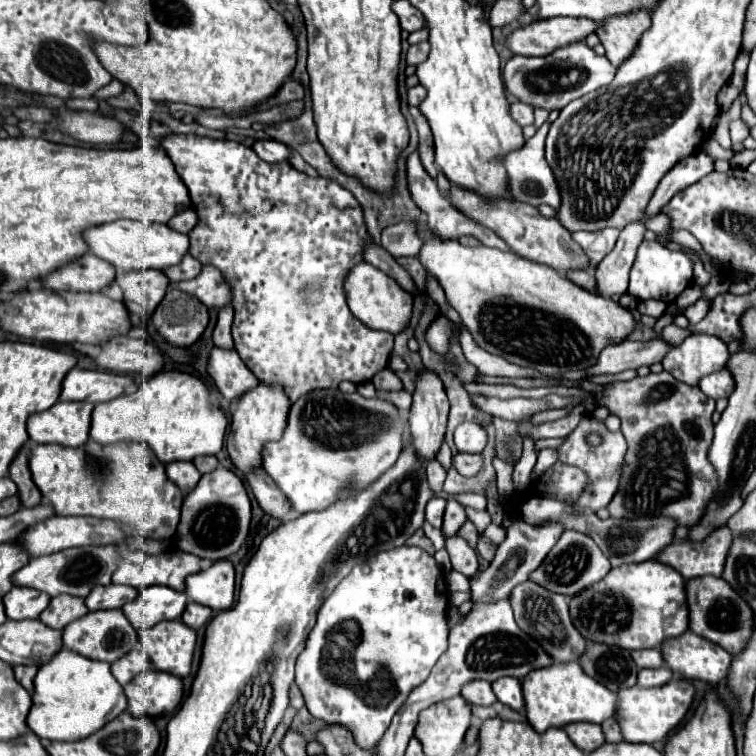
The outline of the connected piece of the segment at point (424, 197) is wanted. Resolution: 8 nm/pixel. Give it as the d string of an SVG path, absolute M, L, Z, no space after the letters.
M412 153L412 155L408 157L408 185L410 185L412 199L414 199L414 203L422 209L422 213L426 215L426 219L428 219L428 229L430 229L430 233L432 233L434 237L438 237L438 239L442 239L442 241L454 241L454 239L460 239L462 235L472 235L472 237L476 237L476 239L478 239L482 245L486 245L486 247L496 247L496 249L508 251L508 245L506 245L494 231L490 231L488 227L476 223L474 219L470 221L470 217L462 215L460 209L454 209L454 205L450 205L450 201L438 191L436 181L434 181L434 179L426 173L426 169L422 167L418 153Z

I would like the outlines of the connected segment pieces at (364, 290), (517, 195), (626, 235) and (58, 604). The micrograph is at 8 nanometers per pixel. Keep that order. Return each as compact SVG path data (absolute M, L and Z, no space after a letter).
M366 261L358 263L348 273L344 289L346 289L350 311L366 327L378 329L378 331L388 331L392 335L398 335L398 333L402 333L408 327L410 317L412 317L412 295L402 291L402 287L396 281L392 281L388 275L384 275L382 271L378 271L370 263L366 263Z
M544 123L538 129L538 133L526 141L526 145L522 149L508 153L502 161L504 161L504 167L510 175L510 193L514 199L528 203L528 205L534 205L534 207L546 203L546 205L552 205L554 209L558 209L560 207L560 189L558 189L558 183L554 179L550 165L544 159L544 139L546 139L548 129L550 129L550 123Z
M630 223L620 231L612 253L596 267L596 281L602 295L622 295L628 289L628 273L632 269L636 249L644 239L644 225Z
M58 595L40 613L40 619L44 621L44 625L48 625L52 629L64 629L70 621L76 621L78 617L82 617L86 613L88 613L88 609L86 609L82 597Z

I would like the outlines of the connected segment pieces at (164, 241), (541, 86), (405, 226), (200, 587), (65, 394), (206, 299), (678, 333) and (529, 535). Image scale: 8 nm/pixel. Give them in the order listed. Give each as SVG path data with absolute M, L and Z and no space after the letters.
M120 219L114 223L104 223L92 227L84 233L84 239L90 247L90 253L110 261L120 271L144 271L144 269L166 269L178 265L188 253L188 235L178 233L162 223L138 223L130 219Z
M586 43L568 45L546 57L512 57L504 67L504 85L522 103L532 107L542 107L548 111L564 109L566 103L608 85L616 75L616 67L606 59L596 55Z
M396 223L382 231L382 247L392 257L416 257L424 241L418 235L418 225L414 223Z
M228 559L214 561L208 569L186 577L186 595L214 611L234 603L234 565Z
M72 369L62 383L60 401L90 401L102 403L116 399L124 393L124 387L132 383L130 375L114 375L106 371Z
M206 265L198 277L178 283L178 289L198 297L210 309L232 303L232 287L226 283L224 275L210 265Z
M672 323L672 325L668 325L668 327L662 329L662 339L668 341L670 345L680 345L690 333L692 333L690 329L680 329L678 325Z
M516 521L506 529L508 537L502 545L498 545L496 557L492 559L490 567L480 571L478 575L470 577L470 593L472 593L472 603L490 603L490 601L500 601L508 599L512 589L524 581L530 579L530 573L538 569L538 565L544 561L552 545L560 539L562 525L558 523L540 523L540 525L530 525L526 521Z

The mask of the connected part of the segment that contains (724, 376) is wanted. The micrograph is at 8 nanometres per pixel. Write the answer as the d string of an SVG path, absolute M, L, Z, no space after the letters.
M722 369L722 371L718 371L718 373L710 375L710 377L704 377L700 381L700 389L714 401L718 401L722 397L728 399L730 393L734 391L734 387L736 387L734 385L734 377L732 377L732 373L728 369Z

